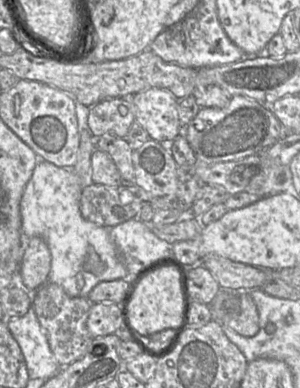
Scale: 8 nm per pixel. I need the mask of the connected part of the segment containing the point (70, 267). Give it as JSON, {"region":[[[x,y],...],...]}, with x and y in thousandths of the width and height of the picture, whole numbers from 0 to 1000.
{"region":[[[153,412],[130,418],[90,472],[67,521],[73,601],[90,613],[137,611],[170,652],[170,691],[160,724],[203,737],[237,765],[290,768],[303,747],[333,727],[427,719],[403,660],[377,626],[363,590],[290,570],[267,544],[273,503],[267,461],[243,430],[193,430]]]}

